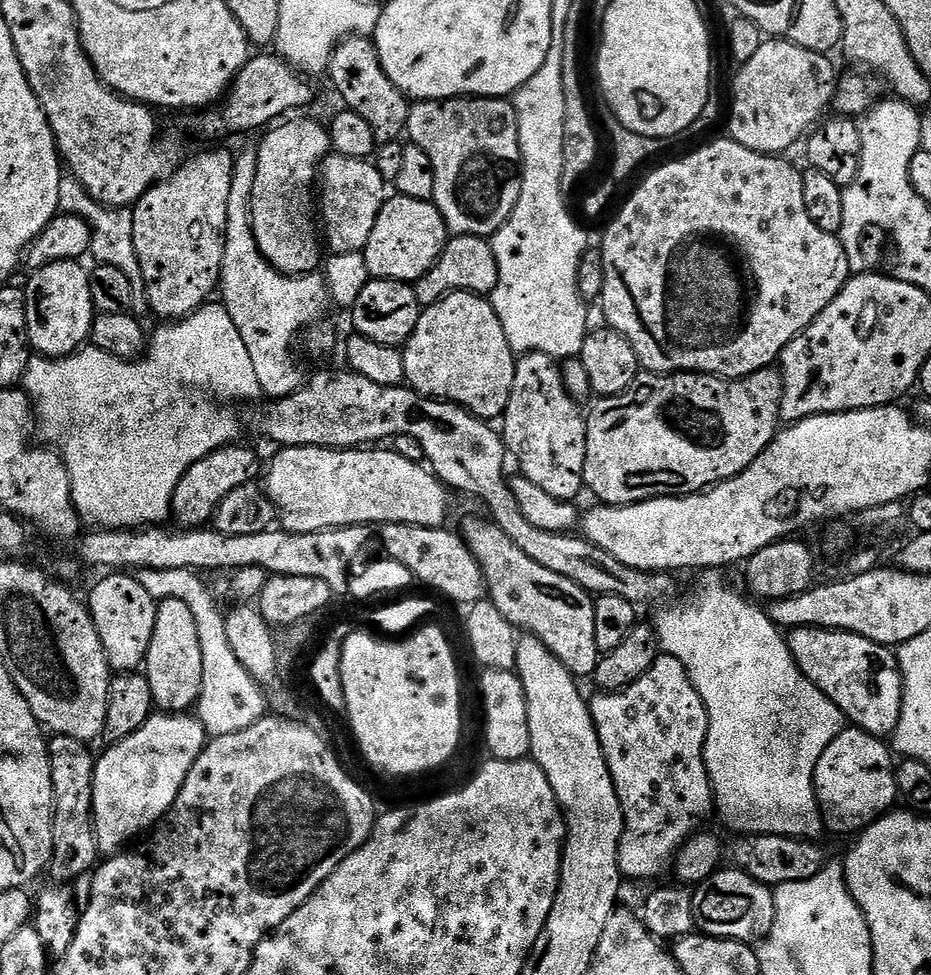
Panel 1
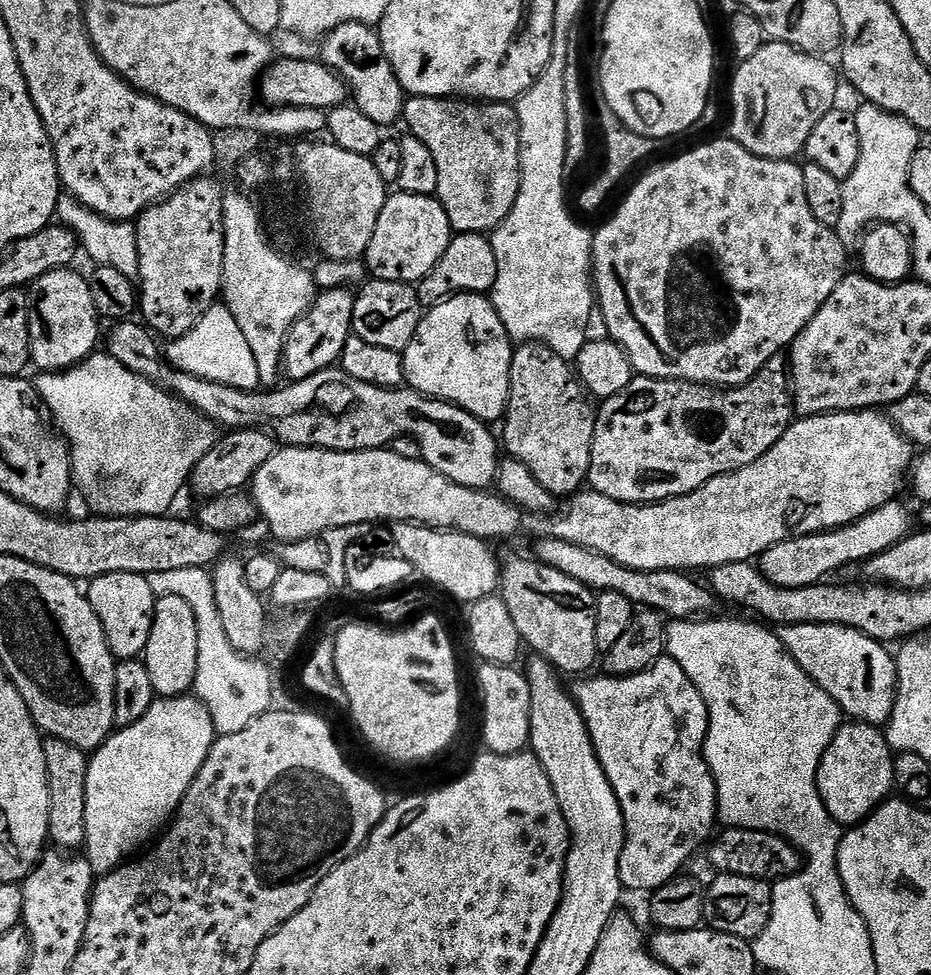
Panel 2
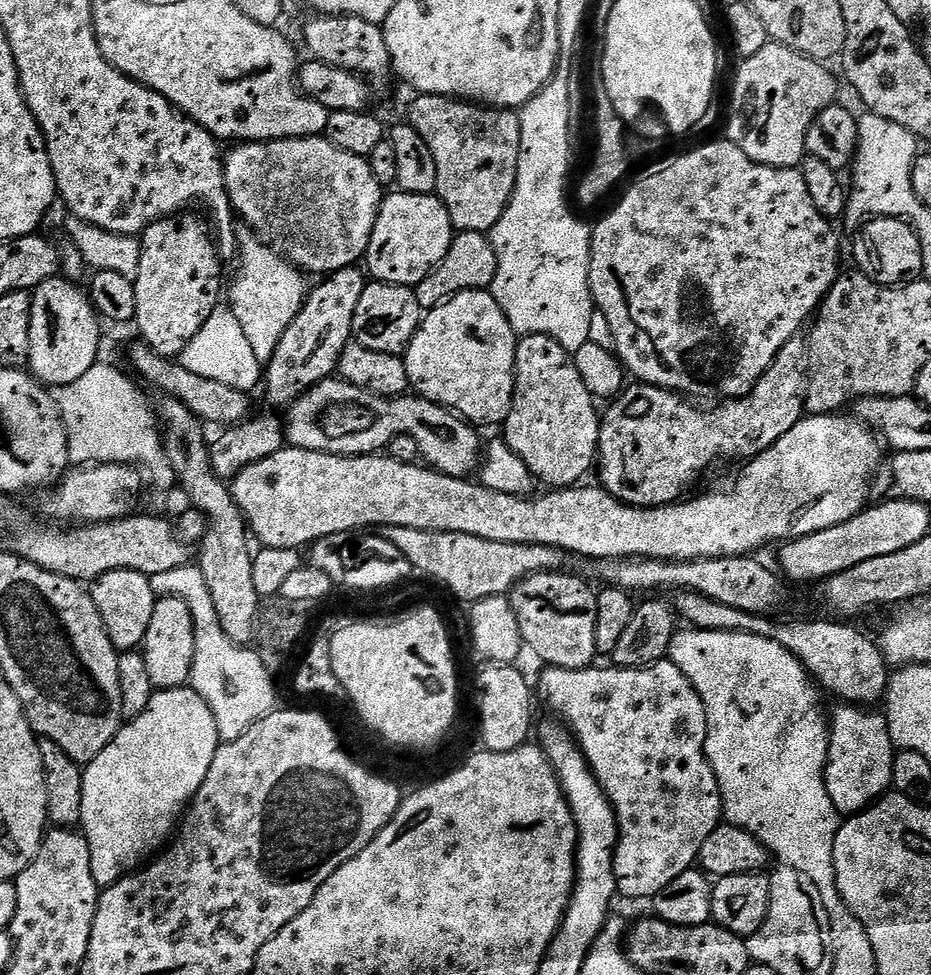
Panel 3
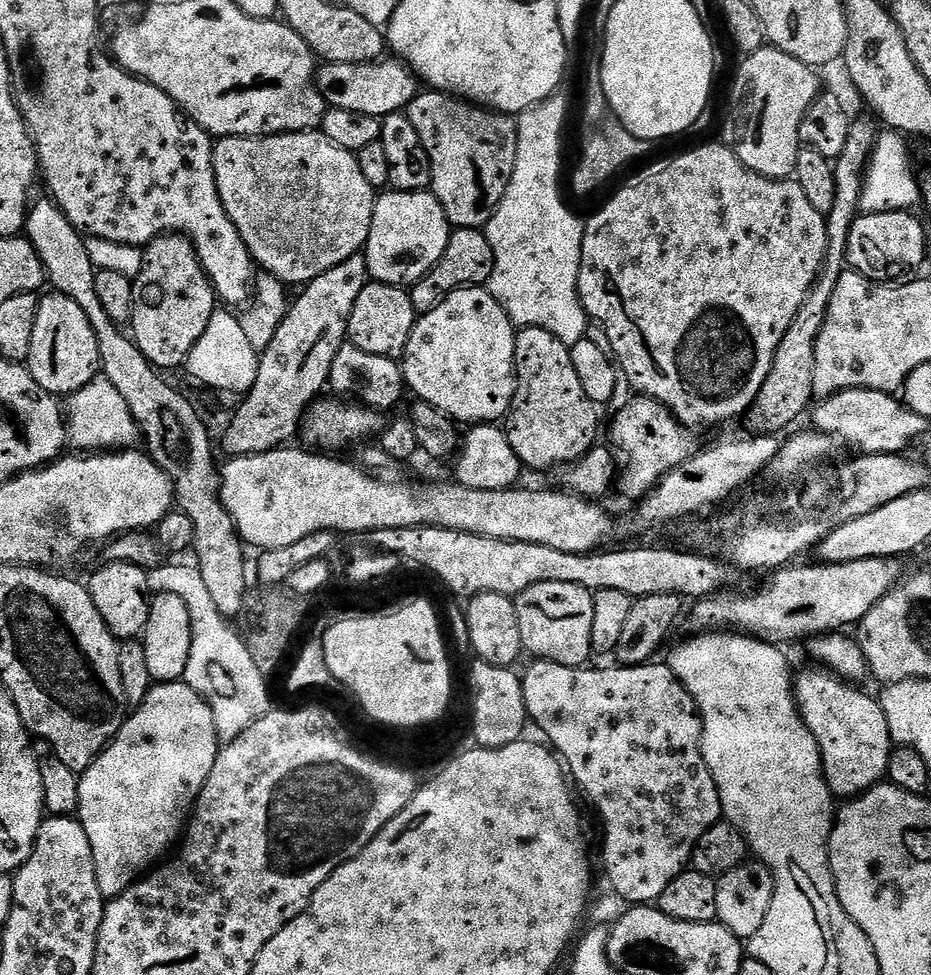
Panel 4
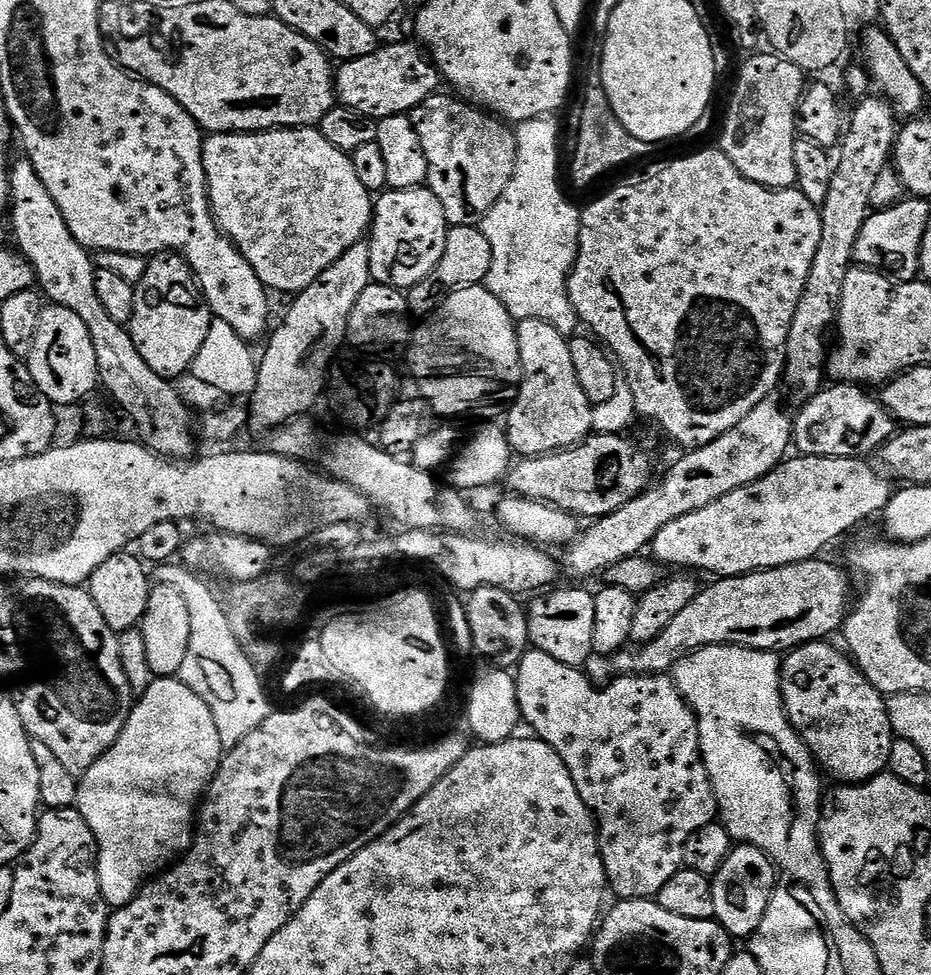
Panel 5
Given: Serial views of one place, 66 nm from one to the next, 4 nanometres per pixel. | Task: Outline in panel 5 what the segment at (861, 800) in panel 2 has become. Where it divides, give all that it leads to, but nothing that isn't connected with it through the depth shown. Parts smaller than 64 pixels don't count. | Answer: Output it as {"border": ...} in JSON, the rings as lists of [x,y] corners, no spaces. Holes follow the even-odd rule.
{"border":[[[832,642],[804,644],[783,657],[780,693],[788,721],[812,751],[817,765],[840,780],[836,782],[862,784],[881,775],[888,766],[894,739],[888,702],[884,693],[860,673],[851,655],[828,643]]]}

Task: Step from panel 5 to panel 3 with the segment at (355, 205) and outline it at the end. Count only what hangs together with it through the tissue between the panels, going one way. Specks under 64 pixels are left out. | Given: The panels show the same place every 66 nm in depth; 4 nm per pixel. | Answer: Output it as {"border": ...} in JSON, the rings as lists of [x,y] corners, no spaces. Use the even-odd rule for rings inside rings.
{"border":[[[307,136],[306,138],[294,138],[293,140],[257,140],[255,142],[240,142],[235,145],[232,153],[227,153],[224,160],[224,188],[228,192],[228,197],[232,203],[233,213],[247,227],[251,228],[265,244],[275,248],[285,260],[289,260],[301,273],[320,272],[319,274],[331,274],[359,265],[368,255],[370,246],[370,234],[374,234],[374,222],[378,218],[380,202],[384,199],[386,192],[374,178],[374,170],[370,170],[367,159],[358,154],[350,154],[338,146],[334,146],[324,136]]]}

